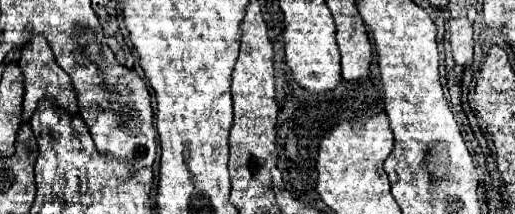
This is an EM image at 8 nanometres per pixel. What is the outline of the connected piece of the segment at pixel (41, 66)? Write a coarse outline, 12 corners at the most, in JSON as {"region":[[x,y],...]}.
{"region":[[44,37],[22,49],[22,121],[42,99],[78,113],[70,77]]}

